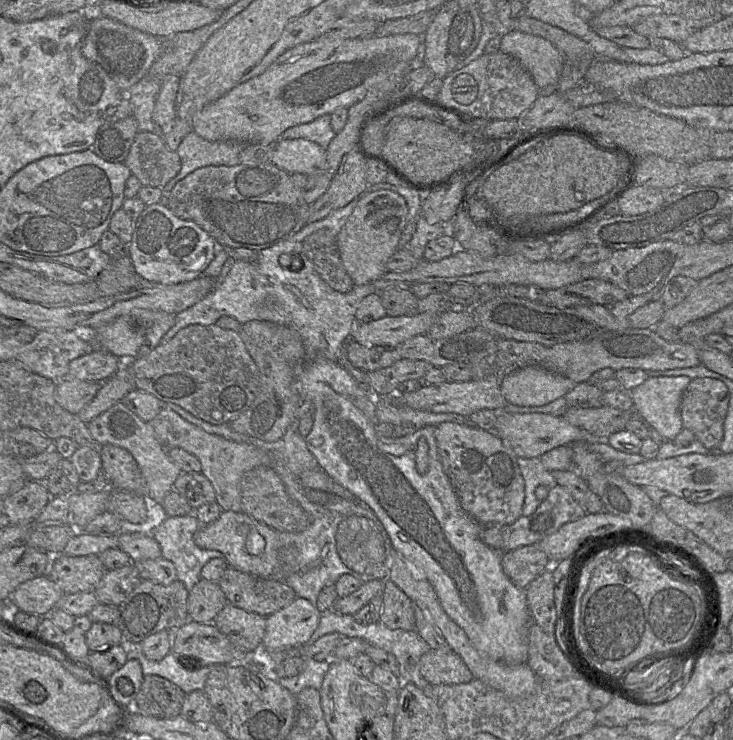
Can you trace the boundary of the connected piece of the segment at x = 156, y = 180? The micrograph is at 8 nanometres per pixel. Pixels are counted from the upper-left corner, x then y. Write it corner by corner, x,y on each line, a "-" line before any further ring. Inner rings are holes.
138,131
124,161
142,186
163,188
181,169
181,160
176,151
171,151
163,138
153,132

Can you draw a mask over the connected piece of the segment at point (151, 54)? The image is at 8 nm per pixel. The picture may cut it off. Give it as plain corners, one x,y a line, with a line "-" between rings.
108,17
89,21
81,52
91,62
100,65
122,93
142,79
163,52
163,38
129,27

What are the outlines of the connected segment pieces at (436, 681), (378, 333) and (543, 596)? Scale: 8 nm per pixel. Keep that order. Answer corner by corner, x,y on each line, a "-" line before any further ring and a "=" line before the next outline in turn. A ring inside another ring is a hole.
450,647
430,649
419,661
423,678
431,685
469,683
474,679
461,657
=
424,312
413,316
385,316
367,324
355,324
351,339
367,348
396,348
412,337
426,334
439,315
=
551,567
535,578
525,589
533,622
548,635
555,635
557,610
554,602
554,581

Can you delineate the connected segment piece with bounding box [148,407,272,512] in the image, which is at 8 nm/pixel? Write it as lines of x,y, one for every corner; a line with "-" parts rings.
162,408
148,423
152,426
157,440
166,450
181,448
200,461
201,473
211,482
215,491
215,501
222,511
241,512
240,481
246,472
258,466
272,468
272,456
267,451
252,444
237,443
209,434
169,408

